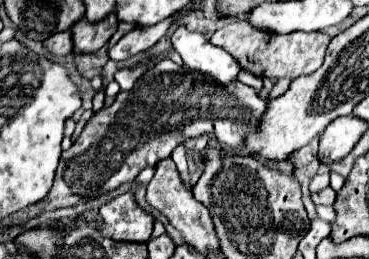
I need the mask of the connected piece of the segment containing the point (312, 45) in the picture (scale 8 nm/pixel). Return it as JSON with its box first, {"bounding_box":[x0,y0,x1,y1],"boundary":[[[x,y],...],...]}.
{"bounding_box":[210,20,332,80],"boundary":[[[234,20],[228,26],[216,30],[216,34],[210,38],[214,46],[228,50],[228,54],[242,66],[242,70],[270,80],[278,78],[294,80],[302,74],[312,74],[322,66],[330,40],[332,38],[322,32],[292,32],[284,36],[270,34],[246,24],[246,20]]]}

